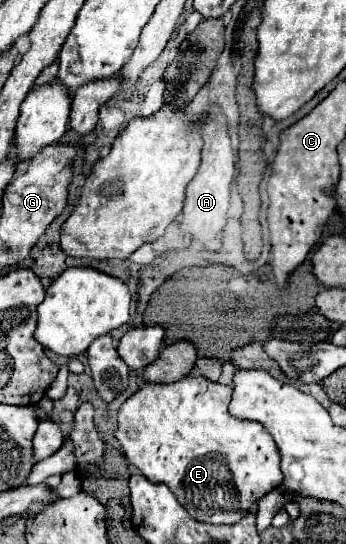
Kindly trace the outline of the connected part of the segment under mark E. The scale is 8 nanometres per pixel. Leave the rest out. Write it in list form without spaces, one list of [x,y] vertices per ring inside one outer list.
[[[184,377],[174,383],[144,383],[118,411],[116,439],[128,461],[142,471],[150,481],[160,481],[170,487],[176,499],[186,507],[190,517],[202,523],[230,525],[246,511],[256,509],[256,501],[282,483],[280,455],[274,439],[258,421],[238,419],[230,415],[228,405],[232,387],[214,383],[206,377]]]

